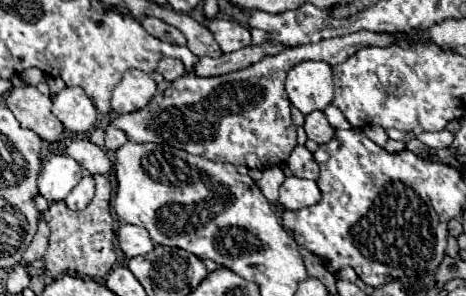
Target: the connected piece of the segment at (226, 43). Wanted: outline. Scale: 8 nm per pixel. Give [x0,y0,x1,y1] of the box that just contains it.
[209,19,251,53]

